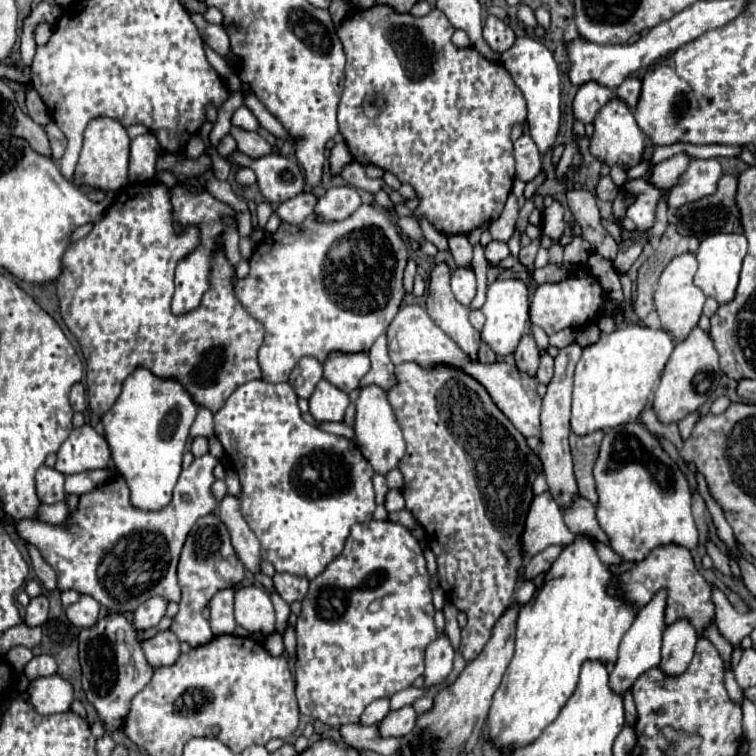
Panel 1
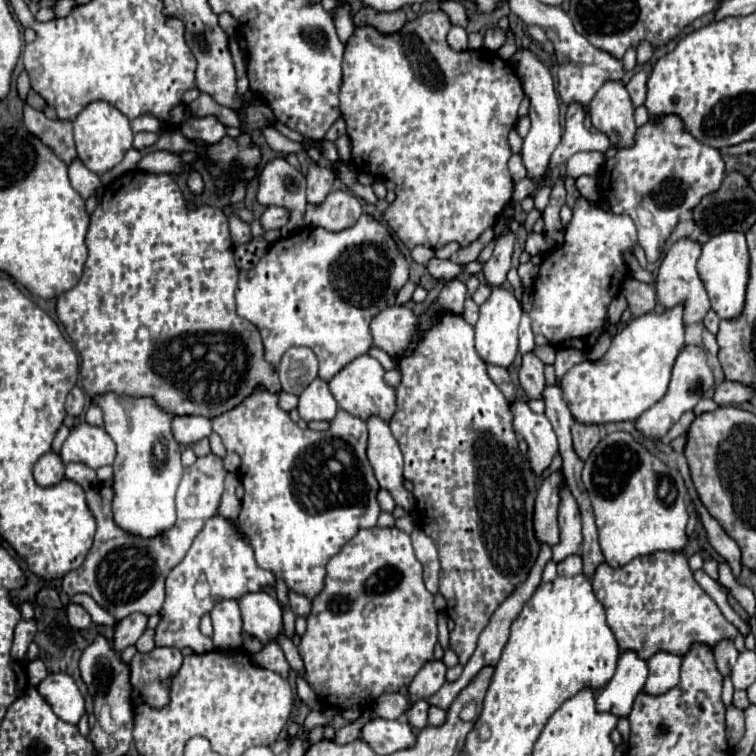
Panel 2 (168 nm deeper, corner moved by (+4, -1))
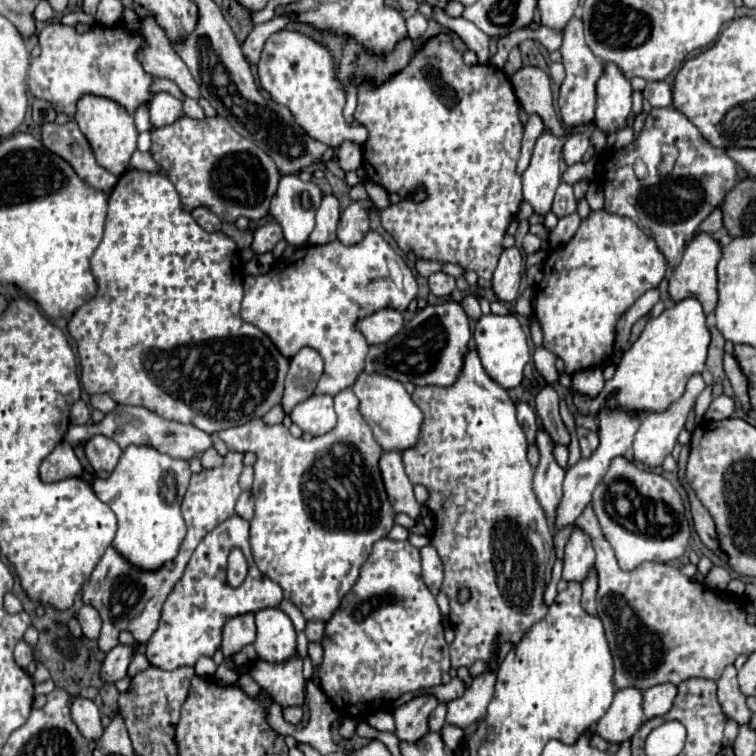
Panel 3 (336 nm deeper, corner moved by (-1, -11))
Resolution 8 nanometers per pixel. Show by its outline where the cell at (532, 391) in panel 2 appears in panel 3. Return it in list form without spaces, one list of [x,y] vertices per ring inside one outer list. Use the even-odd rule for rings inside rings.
[[[545,386],[537,392],[537,414],[543,422],[543,428],[553,438],[553,442],[569,446],[571,436],[559,416],[559,396],[551,386]]]

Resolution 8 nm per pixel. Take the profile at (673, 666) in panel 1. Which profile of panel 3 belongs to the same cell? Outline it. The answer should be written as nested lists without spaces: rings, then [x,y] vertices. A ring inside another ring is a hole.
[[[661,684],[661,686],[653,686],[653,688],[645,690],[643,692],[645,718],[651,720],[653,716],[663,716],[665,712],[669,712],[669,708],[673,706],[675,694],[677,694],[675,684]]]

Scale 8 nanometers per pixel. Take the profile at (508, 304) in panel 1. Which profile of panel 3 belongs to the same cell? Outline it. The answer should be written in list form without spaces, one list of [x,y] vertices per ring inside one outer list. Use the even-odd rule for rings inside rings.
[[[495,314],[481,316],[477,326],[475,326],[473,338],[475,338],[477,354],[481,358],[481,364],[483,364],[485,372],[505,390],[517,388],[523,382],[523,368],[531,360],[527,336],[521,330],[519,320],[513,314],[509,314],[509,316],[495,316]]]

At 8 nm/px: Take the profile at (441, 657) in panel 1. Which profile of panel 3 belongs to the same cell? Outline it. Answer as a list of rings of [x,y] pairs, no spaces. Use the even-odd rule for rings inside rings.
[[[419,696],[407,702],[405,706],[397,708],[393,716],[395,716],[395,726],[397,726],[395,734],[399,742],[413,744],[421,736],[425,736],[425,732],[429,732],[429,726],[427,726],[429,714],[433,712],[437,704],[439,702],[435,696]]]

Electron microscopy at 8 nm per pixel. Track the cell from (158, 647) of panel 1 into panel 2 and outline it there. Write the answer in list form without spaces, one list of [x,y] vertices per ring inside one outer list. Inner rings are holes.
[[[158,646],[148,654],[136,652],[130,660],[130,678],[134,684],[134,706],[148,702],[150,706],[168,704],[168,682],[178,672],[182,654],[178,648]]]

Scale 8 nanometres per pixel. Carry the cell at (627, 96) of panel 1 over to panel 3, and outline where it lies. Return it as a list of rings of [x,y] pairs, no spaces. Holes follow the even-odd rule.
[[[647,82],[643,98],[647,98],[653,108],[669,106],[673,102],[673,88],[669,82]]]

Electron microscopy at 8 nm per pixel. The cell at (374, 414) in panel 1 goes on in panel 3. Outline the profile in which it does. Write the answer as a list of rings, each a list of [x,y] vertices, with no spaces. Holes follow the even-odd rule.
[[[385,452],[379,460],[379,468],[381,468],[383,482],[385,482],[385,490],[389,494],[389,502],[393,504],[393,510],[409,514],[411,518],[419,518],[421,506],[417,504],[417,500],[413,496],[413,484],[409,482],[409,478],[403,470],[401,454]]]

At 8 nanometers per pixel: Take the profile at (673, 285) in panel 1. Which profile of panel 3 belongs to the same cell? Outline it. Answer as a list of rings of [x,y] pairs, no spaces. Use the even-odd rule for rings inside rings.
[[[699,232],[687,246],[685,252],[681,256],[679,266],[675,268],[675,272],[669,278],[669,294],[675,302],[687,298],[687,296],[695,296],[701,304],[705,314],[713,312],[717,306],[717,264],[721,260],[721,244],[707,232]]]

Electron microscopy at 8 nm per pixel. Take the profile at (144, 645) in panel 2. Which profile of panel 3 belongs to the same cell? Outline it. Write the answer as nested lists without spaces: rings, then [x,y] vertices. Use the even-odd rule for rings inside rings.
[[[137,652],[137,654],[133,656],[133,660],[131,660],[131,664],[129,664],[129,670],[127,670],[127,674],[133,678],[137,672],[141,672],[141,670],[145,670],[145,668],[149,668],[149,660],[145,658],[145,654]]]

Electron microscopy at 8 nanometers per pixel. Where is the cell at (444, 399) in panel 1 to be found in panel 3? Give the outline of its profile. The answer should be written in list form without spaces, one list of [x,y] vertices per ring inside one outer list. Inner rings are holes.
[[[475,350],[467,354],[463,372],[453,386],[415,388],[413,402],[425,414],[425,422],[417,446],[403,452],[403,464],[409,480],[427,486],[431,494],[425,502],[435,514],[431,544],[443,562],[445,578],[441,592],[449,598],[449,618],[455,628],[451,666],[469,668],[477,660],[491,660],[503,642],[517,644],[533,624],[545,618],[547,604],[543,602],[543,592],[555,564],[553,532],[547,528],[543,508],[533,494],[533,468],[527,460],[529,444],[517,422],[515,404],[507,390],[487,376]],[[463,586],[471,590],[471,598],[459,604],[457,592]]]

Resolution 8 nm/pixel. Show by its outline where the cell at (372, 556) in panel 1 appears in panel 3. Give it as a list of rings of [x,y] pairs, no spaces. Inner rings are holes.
[[[383,538],[373,546],[371,556],[361,566],[361,576],[353,590],[341,600],[341,608],[325,624],[323,664],[319,668],[321,688],[341,716],[367,718],[373,712],[387,710],[401,694],[441,684],[441,676],[449,672],[449,644],[443,638],[441,612],[435,596],[421,578],[419,550],[407,540],[397,542]]]

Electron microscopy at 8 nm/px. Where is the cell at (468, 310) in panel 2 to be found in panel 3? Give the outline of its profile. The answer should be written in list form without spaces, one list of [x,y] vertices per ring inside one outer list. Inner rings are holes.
[[[467,294],[467,296],[463,296],[463,300],[461,300],[461,306],[465,308],[465,312],[467,312],[467,316],[471,318],[471,320],[479,320],[483,314],[481,314],[481,308],[479,308],[479,300],[475,298],[475,296],[471,296],[471,294]]]

